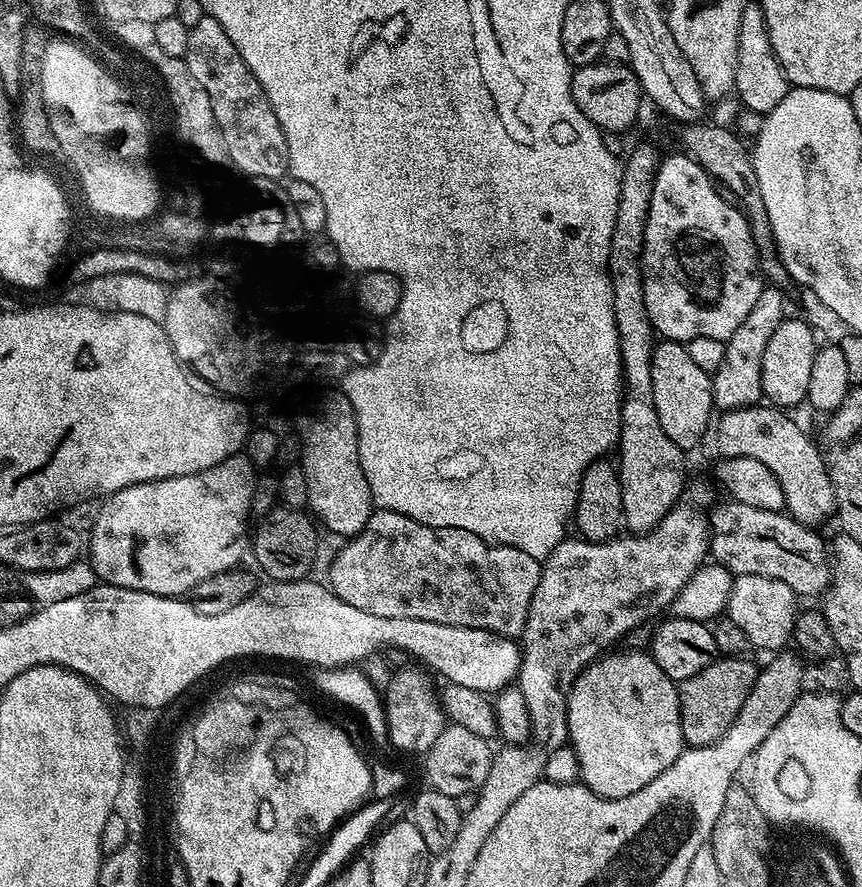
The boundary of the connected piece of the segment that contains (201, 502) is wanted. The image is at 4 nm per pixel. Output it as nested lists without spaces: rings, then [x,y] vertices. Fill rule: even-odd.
[[[237,454],[216,461],[210,470],[200,470],[198,474],[152,479],[113,492],[101,503],[104,505],[92,524],[92,537],[86,540],[86,552],[92,555],[90,563],[97,581],[180,598],[195,590],[198,582],[237,567],[250,544],[248,520],[257,481],[255,475],[248,476],[251,472],[251,462],[244,454]]]

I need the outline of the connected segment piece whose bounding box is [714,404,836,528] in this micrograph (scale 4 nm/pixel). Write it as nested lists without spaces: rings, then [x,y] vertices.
[[[769,404],[752,405],[746,408],[733,408],[723,411],[714,426],[716,448],[723,459],[730,457],[754,457],[775,474],[784,492],[784,503],[787,513],[799,524],[811,528],[821,527],[836,511],[836,495],[833,490],[831,471],[814,444],[813,440],[790,418],[785,411]]]

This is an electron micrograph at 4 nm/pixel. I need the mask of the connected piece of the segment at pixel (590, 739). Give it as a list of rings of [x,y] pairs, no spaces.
[[[647,651],[615,652],[593,660],[573,682],[568,694],[568,739],[576,751],[580,780],[585,788],[603,800],[626,798],[634,794],[634,790],[642,790],[646,782],[654,782],[686,747],[682,738],[677,681],[671,680]]]

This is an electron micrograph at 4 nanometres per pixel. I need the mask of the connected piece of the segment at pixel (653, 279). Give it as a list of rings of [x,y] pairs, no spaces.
[[[665,155],[654,178],[644,253],[640,259],[644,271],[646,310],[652,319],[653,329],[665,340],[727,342],[734,330],[742,326],[746,314],[754,310],[754,302],[758,302],[758,294],[766,286],[760,261],[756,259],[756,243],[750,234],[748,219],[735,203],[725,199],[708,171],[691,156],[679,155]]]

